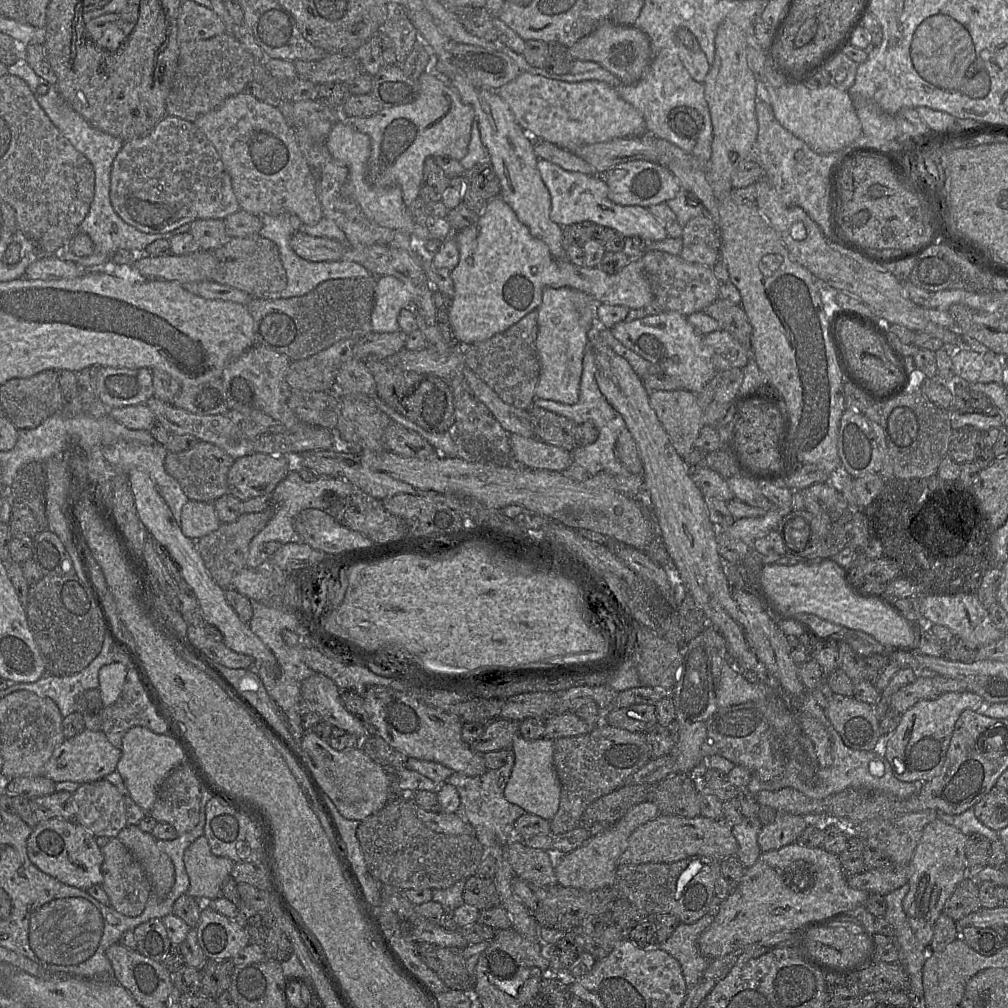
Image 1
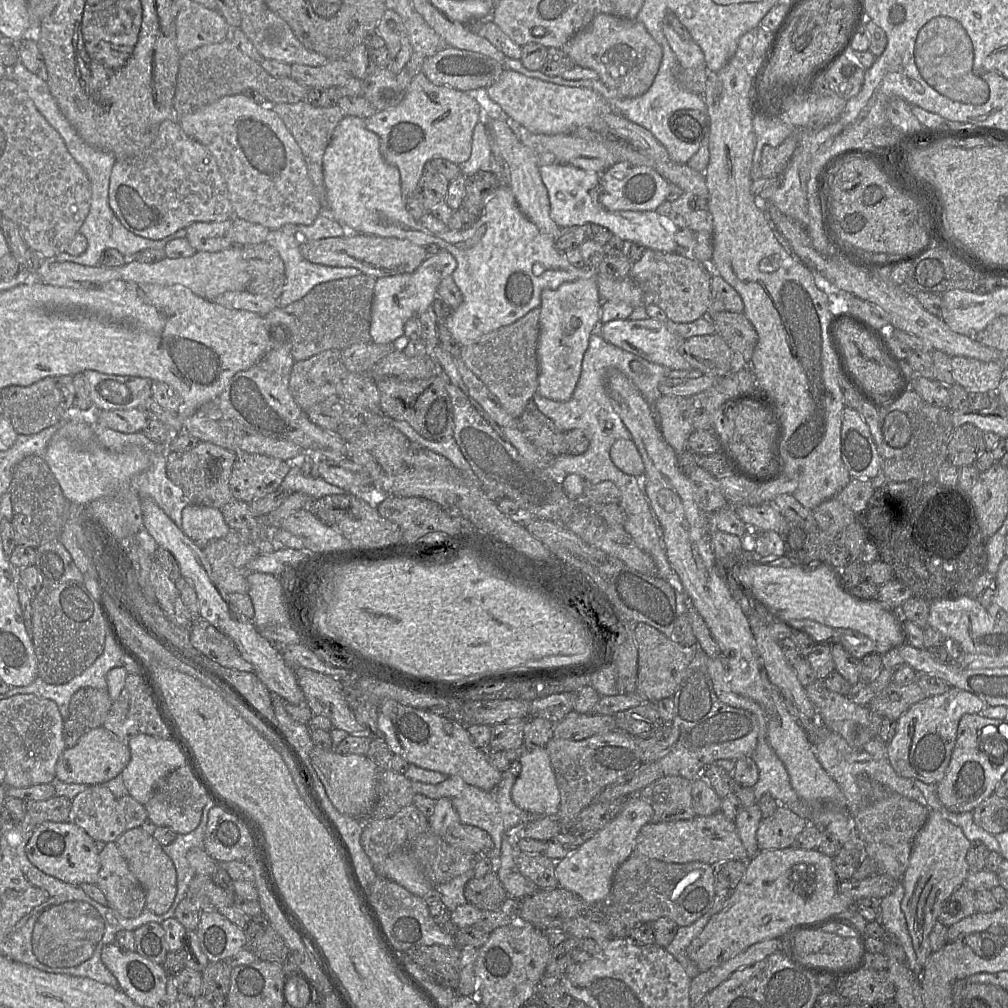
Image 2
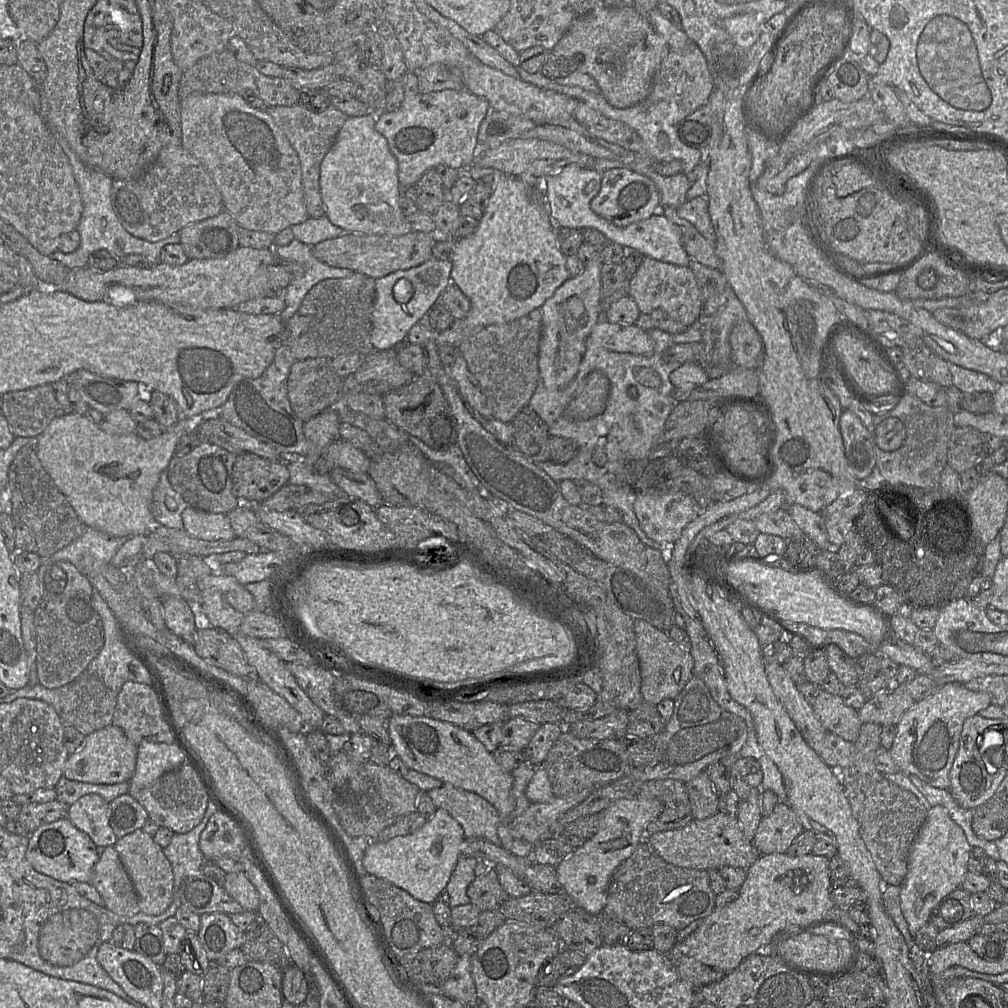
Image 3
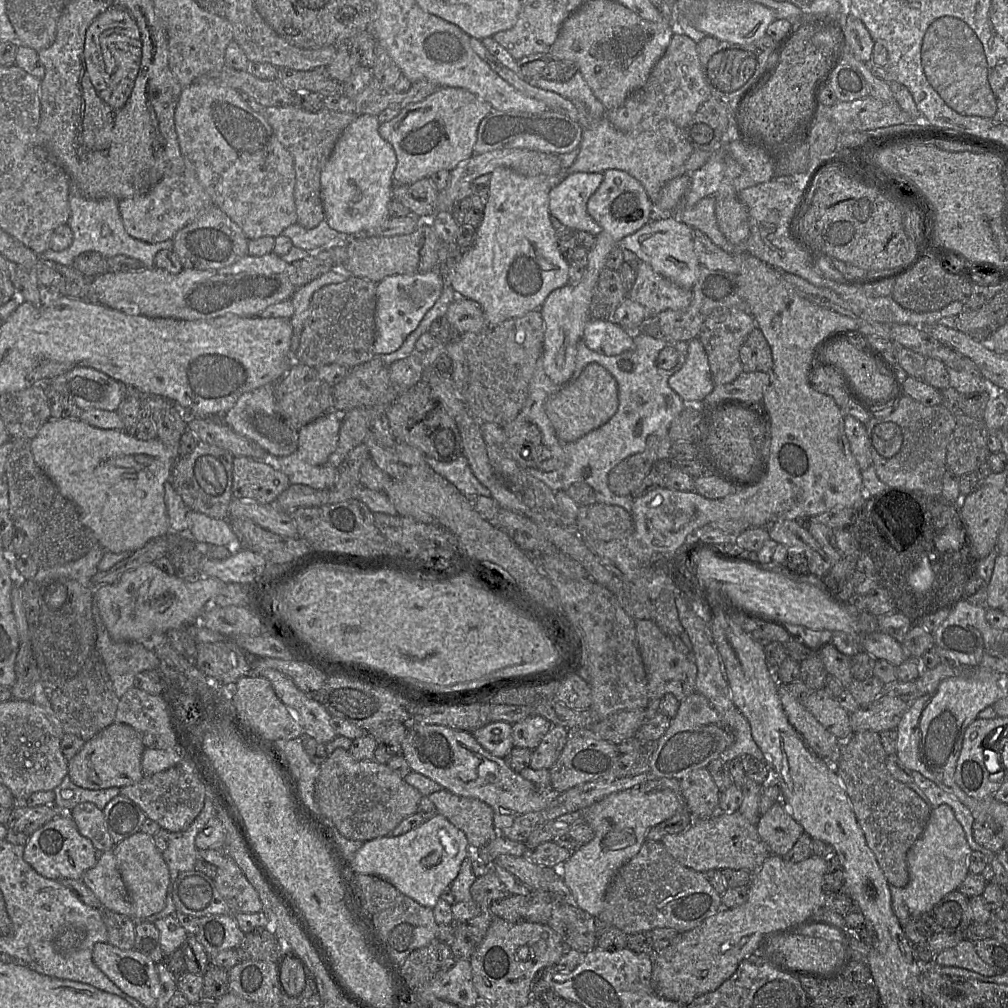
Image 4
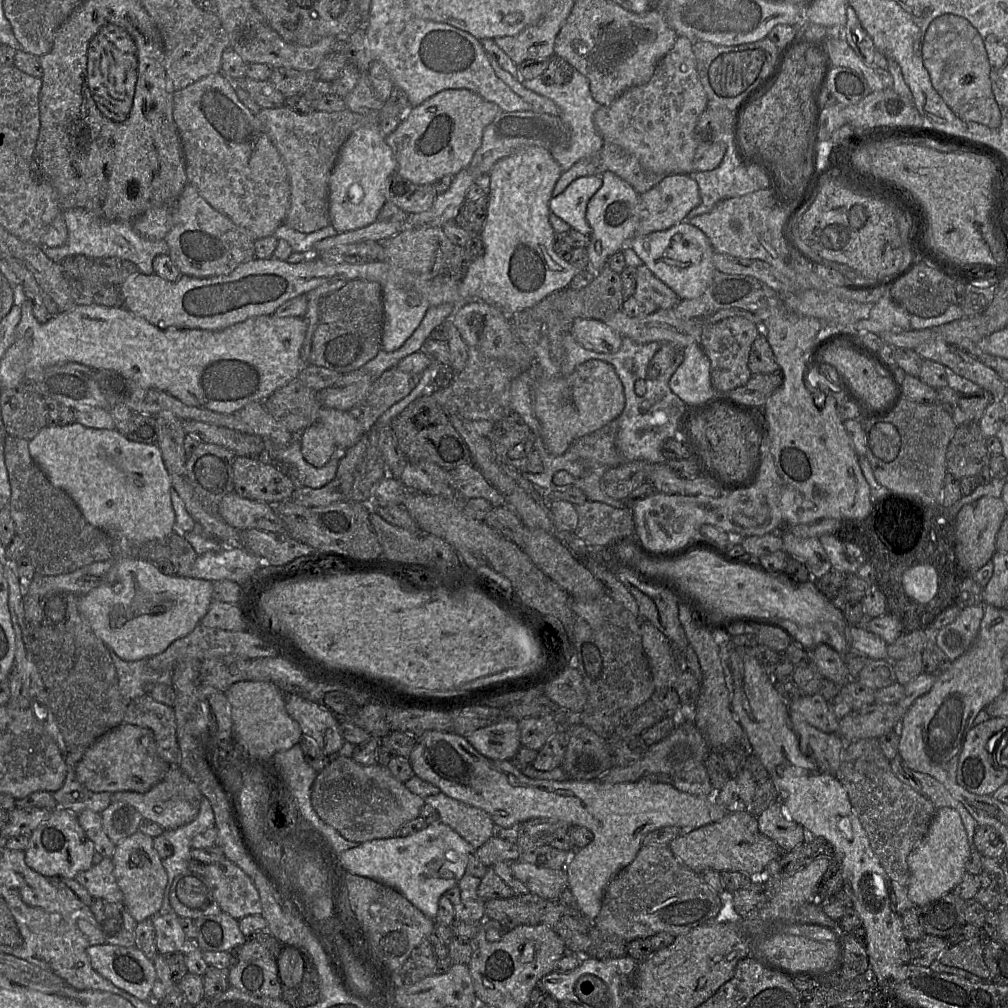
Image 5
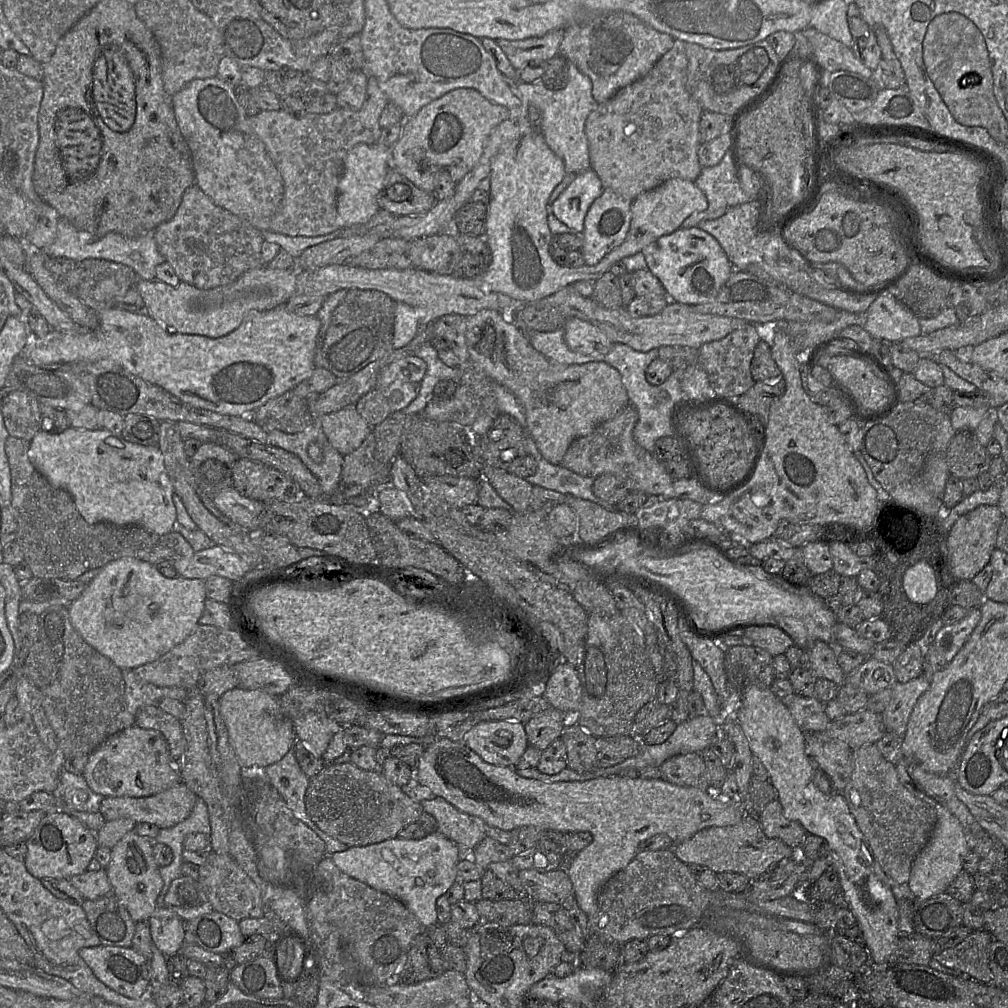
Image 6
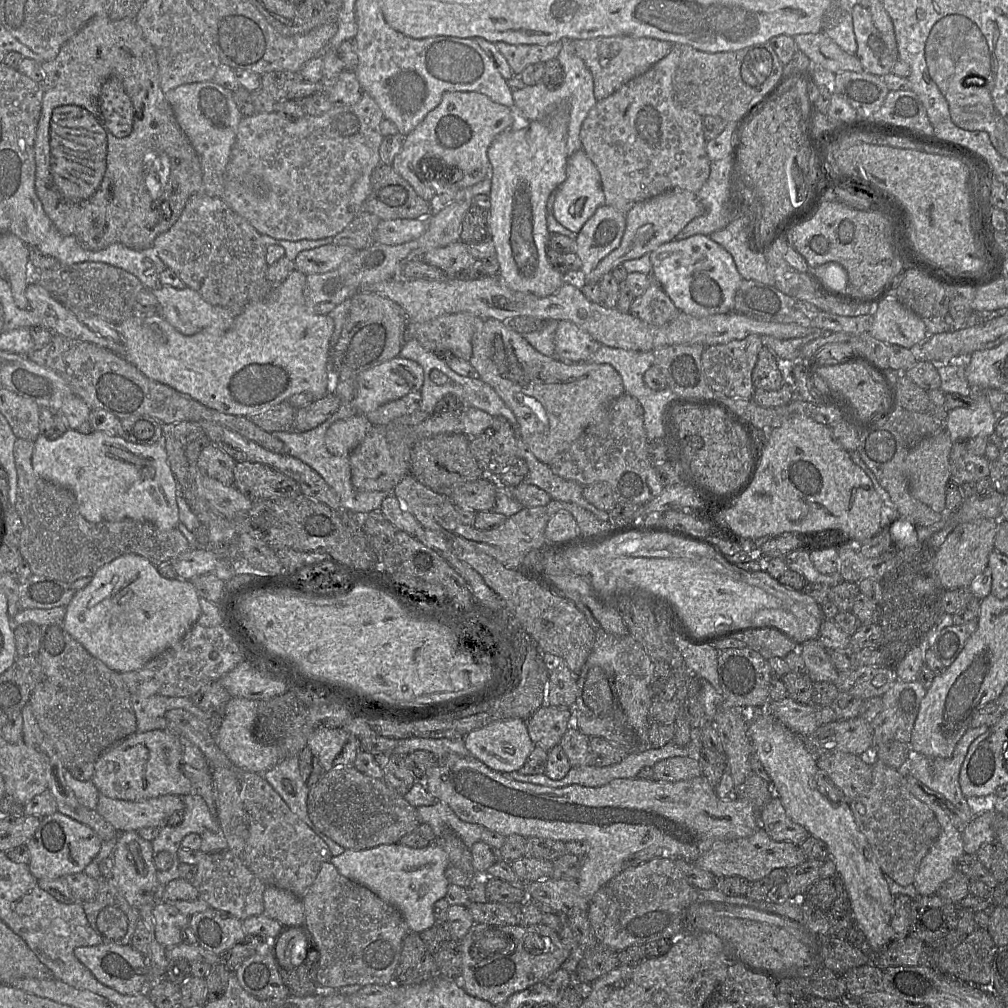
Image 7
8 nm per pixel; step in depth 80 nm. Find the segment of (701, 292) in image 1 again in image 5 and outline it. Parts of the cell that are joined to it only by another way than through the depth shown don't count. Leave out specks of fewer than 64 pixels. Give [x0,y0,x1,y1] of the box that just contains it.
[633,263,680,309]

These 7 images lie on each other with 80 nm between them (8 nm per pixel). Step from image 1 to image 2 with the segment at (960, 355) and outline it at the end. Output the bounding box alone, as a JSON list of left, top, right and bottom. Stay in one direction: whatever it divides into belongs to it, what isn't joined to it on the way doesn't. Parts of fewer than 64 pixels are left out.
[951,356,1005,393]

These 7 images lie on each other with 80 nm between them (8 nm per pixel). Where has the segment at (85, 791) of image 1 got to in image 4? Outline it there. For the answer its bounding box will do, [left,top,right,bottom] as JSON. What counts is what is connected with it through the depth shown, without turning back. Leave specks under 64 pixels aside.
[70,802,114,852]

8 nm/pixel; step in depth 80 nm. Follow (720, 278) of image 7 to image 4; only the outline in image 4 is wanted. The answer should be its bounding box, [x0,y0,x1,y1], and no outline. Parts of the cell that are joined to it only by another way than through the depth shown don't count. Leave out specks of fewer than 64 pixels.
[618,216,701,290]

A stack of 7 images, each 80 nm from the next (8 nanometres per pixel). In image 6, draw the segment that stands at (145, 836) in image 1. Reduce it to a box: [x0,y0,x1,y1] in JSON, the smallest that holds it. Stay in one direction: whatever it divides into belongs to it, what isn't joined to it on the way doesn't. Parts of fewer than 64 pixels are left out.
[106,830,163,923]

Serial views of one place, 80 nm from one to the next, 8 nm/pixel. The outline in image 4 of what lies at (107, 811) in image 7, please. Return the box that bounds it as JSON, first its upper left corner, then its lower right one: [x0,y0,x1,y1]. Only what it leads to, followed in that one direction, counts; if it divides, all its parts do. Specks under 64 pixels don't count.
[120,765,207,833]

